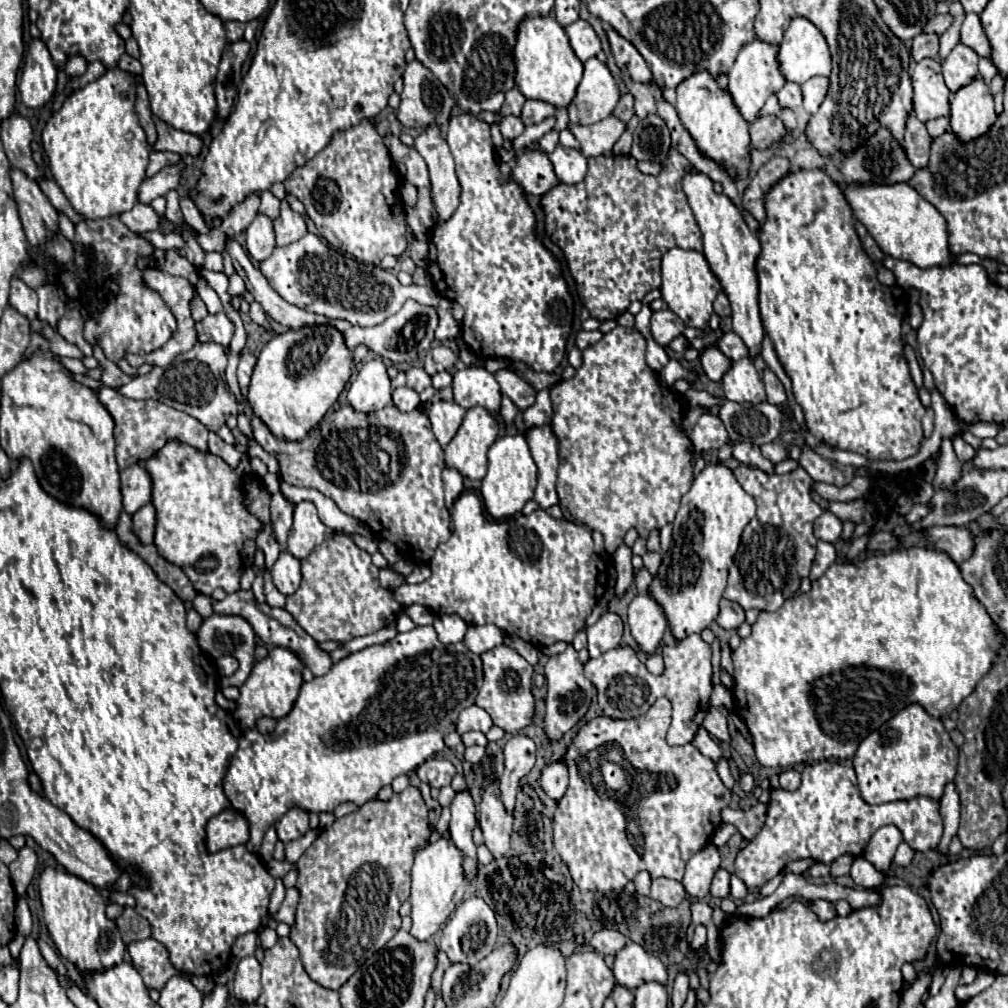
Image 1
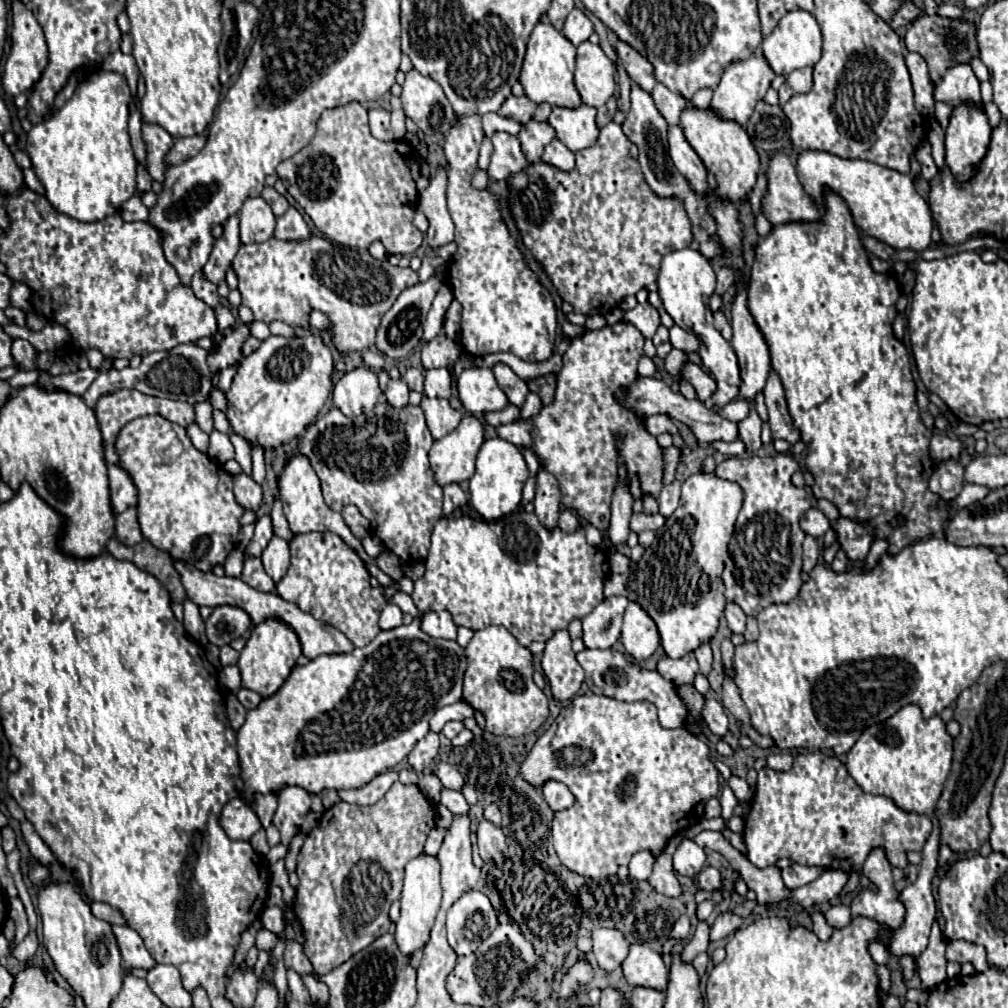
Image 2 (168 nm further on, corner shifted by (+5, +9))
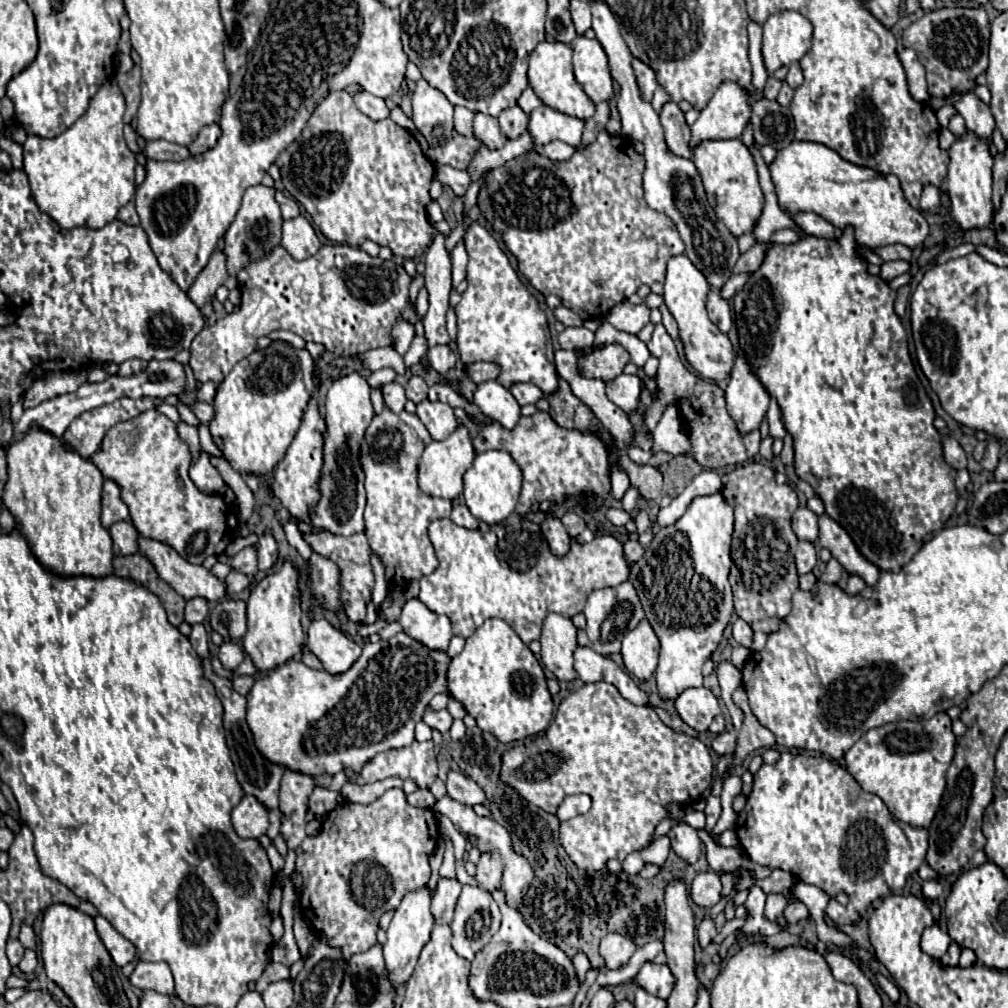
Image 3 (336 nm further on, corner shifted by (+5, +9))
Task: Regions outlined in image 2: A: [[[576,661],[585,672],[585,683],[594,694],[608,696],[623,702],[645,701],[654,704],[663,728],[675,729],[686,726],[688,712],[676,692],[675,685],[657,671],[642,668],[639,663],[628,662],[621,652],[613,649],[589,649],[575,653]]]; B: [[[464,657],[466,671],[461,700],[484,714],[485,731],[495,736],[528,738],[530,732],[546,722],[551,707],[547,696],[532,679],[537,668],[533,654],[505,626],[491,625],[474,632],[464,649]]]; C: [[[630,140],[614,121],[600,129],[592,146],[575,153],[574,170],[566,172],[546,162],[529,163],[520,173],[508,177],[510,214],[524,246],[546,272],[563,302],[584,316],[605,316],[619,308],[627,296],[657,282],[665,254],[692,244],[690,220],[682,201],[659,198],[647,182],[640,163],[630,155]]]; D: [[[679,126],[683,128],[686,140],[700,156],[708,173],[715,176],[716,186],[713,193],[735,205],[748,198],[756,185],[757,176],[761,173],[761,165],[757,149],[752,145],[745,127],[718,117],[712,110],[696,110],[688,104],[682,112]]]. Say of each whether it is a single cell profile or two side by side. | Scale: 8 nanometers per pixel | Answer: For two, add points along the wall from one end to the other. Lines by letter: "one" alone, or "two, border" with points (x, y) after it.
A: one
B: one
C: one
D: one

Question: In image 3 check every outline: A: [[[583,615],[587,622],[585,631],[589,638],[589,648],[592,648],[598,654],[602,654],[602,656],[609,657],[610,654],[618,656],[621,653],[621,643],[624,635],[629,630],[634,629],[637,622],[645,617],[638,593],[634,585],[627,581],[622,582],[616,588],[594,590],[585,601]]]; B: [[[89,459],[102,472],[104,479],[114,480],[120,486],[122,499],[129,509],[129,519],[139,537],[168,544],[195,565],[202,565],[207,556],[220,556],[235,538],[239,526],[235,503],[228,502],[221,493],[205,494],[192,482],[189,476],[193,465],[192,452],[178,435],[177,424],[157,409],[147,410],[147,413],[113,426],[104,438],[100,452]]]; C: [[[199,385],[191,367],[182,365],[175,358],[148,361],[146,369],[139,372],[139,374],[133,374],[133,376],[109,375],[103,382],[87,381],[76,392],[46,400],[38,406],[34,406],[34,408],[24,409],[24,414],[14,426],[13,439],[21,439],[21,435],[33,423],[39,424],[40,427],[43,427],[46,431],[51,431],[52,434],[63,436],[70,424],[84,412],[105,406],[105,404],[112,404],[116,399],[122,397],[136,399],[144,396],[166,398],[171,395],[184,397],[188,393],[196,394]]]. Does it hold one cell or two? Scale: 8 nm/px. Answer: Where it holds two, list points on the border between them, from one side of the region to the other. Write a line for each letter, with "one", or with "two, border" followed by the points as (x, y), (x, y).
A: one
B: one
C: one

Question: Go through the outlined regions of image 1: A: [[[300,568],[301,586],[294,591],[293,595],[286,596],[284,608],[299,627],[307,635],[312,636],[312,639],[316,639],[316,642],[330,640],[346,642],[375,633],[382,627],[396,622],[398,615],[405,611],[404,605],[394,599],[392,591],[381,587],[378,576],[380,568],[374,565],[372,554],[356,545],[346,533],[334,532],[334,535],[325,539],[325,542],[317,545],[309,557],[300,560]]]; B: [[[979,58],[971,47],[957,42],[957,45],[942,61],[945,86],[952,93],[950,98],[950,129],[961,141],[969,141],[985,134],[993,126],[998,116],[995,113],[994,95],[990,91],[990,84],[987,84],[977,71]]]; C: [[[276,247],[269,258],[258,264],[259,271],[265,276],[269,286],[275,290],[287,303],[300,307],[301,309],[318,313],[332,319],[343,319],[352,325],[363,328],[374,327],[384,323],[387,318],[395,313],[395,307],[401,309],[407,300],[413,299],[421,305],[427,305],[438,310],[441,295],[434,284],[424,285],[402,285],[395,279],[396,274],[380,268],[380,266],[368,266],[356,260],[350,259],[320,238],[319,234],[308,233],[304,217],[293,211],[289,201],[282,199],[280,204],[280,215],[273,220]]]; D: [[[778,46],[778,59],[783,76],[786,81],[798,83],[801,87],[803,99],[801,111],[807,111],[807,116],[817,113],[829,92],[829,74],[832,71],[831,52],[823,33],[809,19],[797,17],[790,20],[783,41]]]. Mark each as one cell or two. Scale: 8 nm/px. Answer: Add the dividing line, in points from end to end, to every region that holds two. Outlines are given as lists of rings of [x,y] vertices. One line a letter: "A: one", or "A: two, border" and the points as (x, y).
A: one
B: two, border (977, 73), (970, 81), (952, 94)
C: two, border (307, 234), (288, 244), (276, 246)
D: two, border (828, 77), (815, 75), (800, 86)

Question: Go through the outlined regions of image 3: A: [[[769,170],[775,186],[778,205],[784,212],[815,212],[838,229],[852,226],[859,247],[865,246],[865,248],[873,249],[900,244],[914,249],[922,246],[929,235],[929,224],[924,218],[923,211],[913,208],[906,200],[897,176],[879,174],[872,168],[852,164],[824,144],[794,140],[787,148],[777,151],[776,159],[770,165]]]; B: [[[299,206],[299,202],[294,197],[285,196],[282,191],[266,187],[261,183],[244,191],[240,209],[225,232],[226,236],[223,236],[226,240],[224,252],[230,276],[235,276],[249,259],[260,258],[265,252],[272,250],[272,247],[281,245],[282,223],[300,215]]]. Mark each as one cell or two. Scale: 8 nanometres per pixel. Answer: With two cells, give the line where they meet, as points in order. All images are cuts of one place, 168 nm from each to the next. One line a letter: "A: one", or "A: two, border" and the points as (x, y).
A: one
B: two, border (276, 190), (274, 192), (274, 199), (283, 220)

